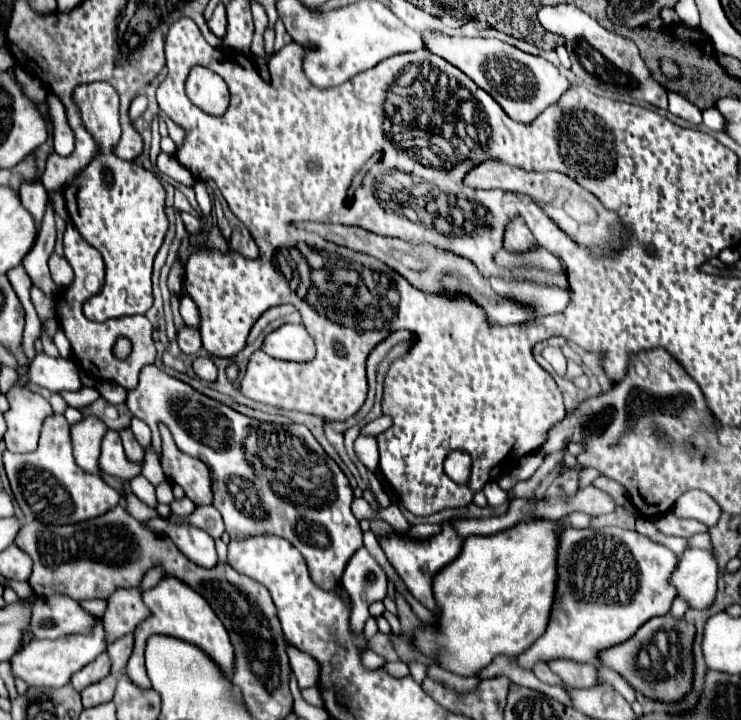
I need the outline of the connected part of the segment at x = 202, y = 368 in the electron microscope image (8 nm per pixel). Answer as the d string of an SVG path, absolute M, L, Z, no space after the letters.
M197 358L197 360L193 362L193 370L195 370L195 374L197 374L201 380L207 380L207 382L215 382L215 380L217 380L215 364L213 364L209 358Z

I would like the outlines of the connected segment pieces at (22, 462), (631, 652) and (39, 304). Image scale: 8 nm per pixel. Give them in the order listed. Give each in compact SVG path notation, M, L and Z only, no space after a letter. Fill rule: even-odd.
M53 414L45 420L39 436L39 448L35 452L5 452L3 464L13 496L29 520L39 520L45 524L75 524L105 514L121 500L121 496L99 474L89 474L75 464L69 422L61 414Z
M671 614L655 616L647 620L627 642L609 646L599 652L599 660L603 666L609 666L617 674L621 674L629 686L643 694L645 698L659 702L681 702L693 688L695 662L693 662L693 640L695 626L685 622L683 618L673 618ZM645 666L645 678L641 668Z
M37 286L31 288L31 300L33 300L35 308L37 308L37 314L39 314L41 322L47 320L49 316L53 316L53 300L47 298L47 296L37 288Z

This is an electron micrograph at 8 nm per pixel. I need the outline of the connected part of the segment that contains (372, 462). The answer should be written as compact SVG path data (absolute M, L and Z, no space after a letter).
M359 436L355 442L355 452L357 458L371 470L375 472L379 466L379 450L377 450L377 438L375 436Z

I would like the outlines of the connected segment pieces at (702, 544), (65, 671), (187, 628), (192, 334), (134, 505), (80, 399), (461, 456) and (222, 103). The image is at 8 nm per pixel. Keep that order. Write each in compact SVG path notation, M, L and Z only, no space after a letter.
M705 532L705 534L693 534L693 536L687 540L687 548L703 548L703 550L707 550L707 548L713 548L713 546L711 546L709 534Z
M97 618L97 622L91 628L91 634L71 634L59 640L31 640L27 648L23 648L19 654L11 658L13 676L25 680L29 686L45 686L45 688L65 686L77 670L81 670L83 666L93 662L101 652L105 652L107 648L105 638L107 634L103 628L103 620Z
M163 578L153 590L143 592L143 602L149 606L149 610L153 614L151 614L151 618L147 618L145 622L141 622L135 628L135 648L133 648L133 654L131 654L129 664L125 668L127 678L135 686L151 688L151 682L149 682L147 672L145 672L143 652L145 652L147 638L153 636L153 634L173 636L173 638L179 638L183 642L191 642L193 646L201 648L219 666L219 670L223 670L225 676L233 674L235 654L233 654L233 646L231 646L229 634L227 634L225 626L219 622L219 618L213 614L211 606L207 606L207 602L203 602L203 598L199 598L199 594L195 594L189 586L183 586L183 582L173 582L173 578Z
M183 326L177 332L177 344L179 344L179 348L181 348L183 354L195 354L195 352L199 352L199 348L201 348L199 330L197 328L189 328L189 326Z
M123 482L125 484L125 494L127 494L127 498L125 498L125 508L127 508L127 512L133 516L133 518L137 518L139 522L147 522L147 520L151 520L151 518L159 518L159 514L157 514L157 510L155 508L151 508L151 506L147 506L147 504L143 504L143 502L139 502L137 500L137 496L131 492L131 488L129 488L129 482Z
M83 388L83 390L79 390L79 392L61 390L59 394L61 394L63 400L65 400L69 406L73 406L73 408L83 408L83 406L87 406L87 404L91 404L91 402L95 402L95 400L99 398L99 392L97 392L95 388Z
M465 450L449 452L445 458L445 474L457 484L467 484L471 474L471 456Z
M207 68L191 70L189 96L193 98L195 106L209 114L223 114L229 104L229 92L223 78L219 78L215 72Z

